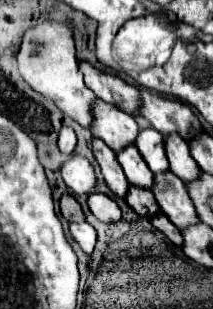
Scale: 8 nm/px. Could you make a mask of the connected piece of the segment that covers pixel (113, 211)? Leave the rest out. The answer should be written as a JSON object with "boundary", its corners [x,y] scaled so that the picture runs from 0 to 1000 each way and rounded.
{"boundary":[[[432,621],[413,634],[413,667],[432,680],[432,693],[479,712],[479,718],[554,718],[563,712],[563,673],[554,660],[498,634],[498,628],[469,628],[469,621]]]}

